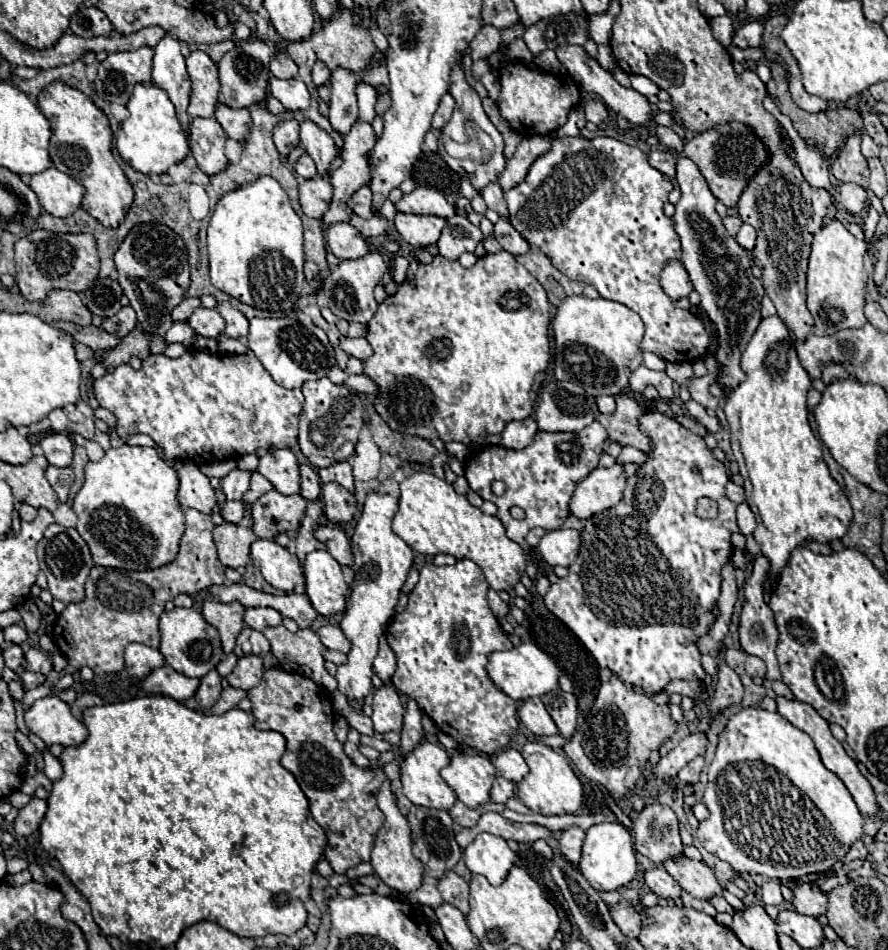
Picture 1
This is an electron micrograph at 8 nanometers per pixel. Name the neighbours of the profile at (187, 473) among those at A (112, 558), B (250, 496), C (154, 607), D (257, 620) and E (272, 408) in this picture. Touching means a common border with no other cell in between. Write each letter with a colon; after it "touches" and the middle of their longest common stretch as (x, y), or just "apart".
A: touches (178, 486)
B: apart
C: touches (197, 510)
D: apart
E: touches (187, 460)

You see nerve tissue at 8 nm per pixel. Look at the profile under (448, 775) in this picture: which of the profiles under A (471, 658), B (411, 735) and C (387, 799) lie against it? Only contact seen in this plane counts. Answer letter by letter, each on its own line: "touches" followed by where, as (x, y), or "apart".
A: touches (484, 753)
B: apart
C: apart

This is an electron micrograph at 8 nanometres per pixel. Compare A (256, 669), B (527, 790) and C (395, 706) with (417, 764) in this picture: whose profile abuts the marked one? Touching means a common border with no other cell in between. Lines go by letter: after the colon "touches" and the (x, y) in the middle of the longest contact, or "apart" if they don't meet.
A: apart
B: apart
C: apart

